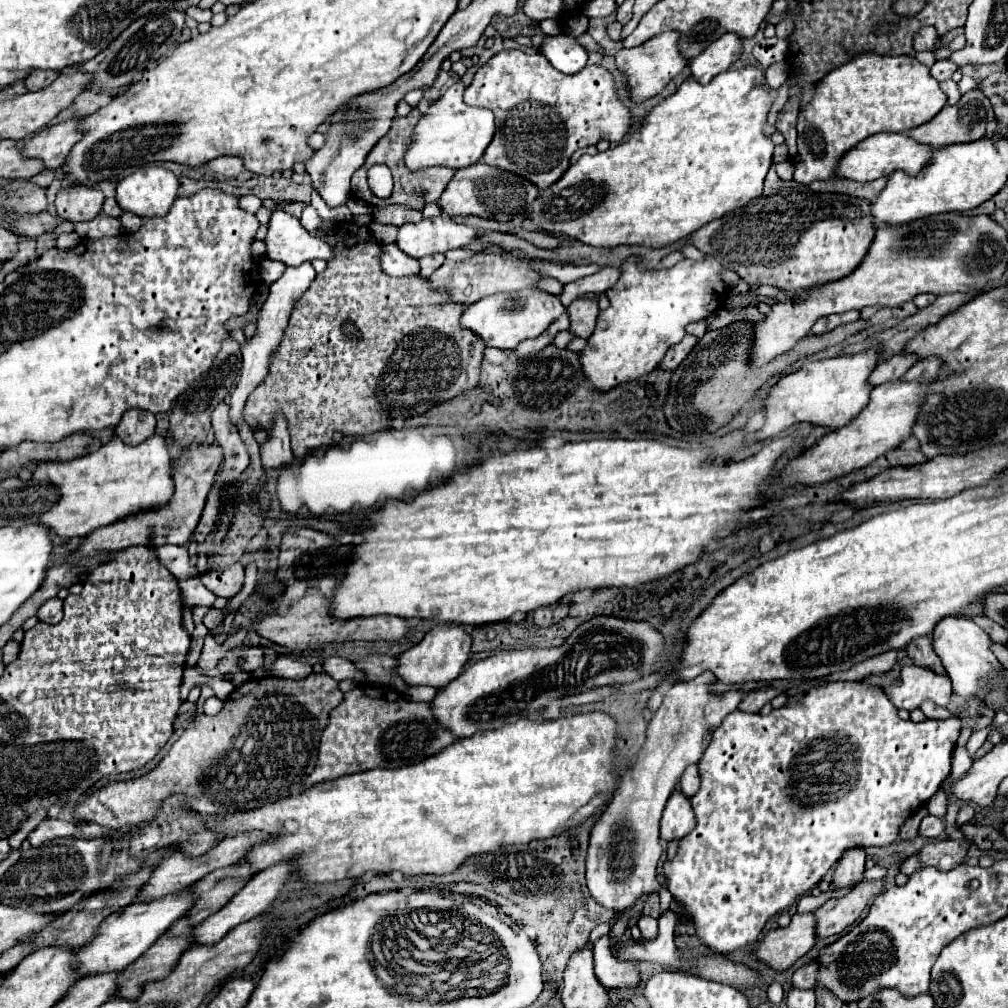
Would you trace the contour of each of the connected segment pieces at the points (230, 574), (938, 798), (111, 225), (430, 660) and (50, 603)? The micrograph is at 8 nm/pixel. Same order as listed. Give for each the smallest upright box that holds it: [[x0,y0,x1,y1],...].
[[201,566,243,598],[927,789,948,818],[75,214,123,240],[395,624,471,688],[37,598,63,624]]

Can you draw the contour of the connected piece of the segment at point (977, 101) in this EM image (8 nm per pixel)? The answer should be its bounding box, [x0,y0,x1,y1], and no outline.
[907,90,993,148]

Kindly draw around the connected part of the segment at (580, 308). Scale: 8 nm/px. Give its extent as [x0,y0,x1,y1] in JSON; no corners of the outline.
[567,298,599,338]

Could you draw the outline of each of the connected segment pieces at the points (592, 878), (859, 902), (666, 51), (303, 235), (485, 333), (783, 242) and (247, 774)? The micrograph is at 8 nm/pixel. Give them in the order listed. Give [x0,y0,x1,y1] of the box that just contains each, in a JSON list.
[[585,672,747,912],[813,880,883,938],[615,30,685,102],[263,210,333,266],[461,290,565,350],[689,170,875,292],[73,674,343,830]]

